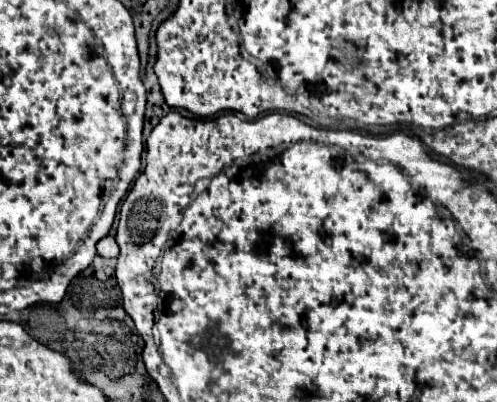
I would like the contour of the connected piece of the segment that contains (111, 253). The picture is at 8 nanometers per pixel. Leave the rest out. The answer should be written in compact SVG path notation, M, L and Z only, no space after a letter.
M106 235L104 239L100 239L96 247L98 247L98 255L102 255L102 257L118 257L118 251L120 251L116 237L112 237L112 235Z

